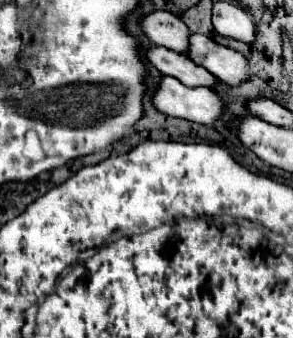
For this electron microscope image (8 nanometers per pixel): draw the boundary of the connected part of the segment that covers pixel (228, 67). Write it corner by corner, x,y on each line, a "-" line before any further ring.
192,35
188,57
232,87
238,87
250,79
246,55
224,47
206,35

